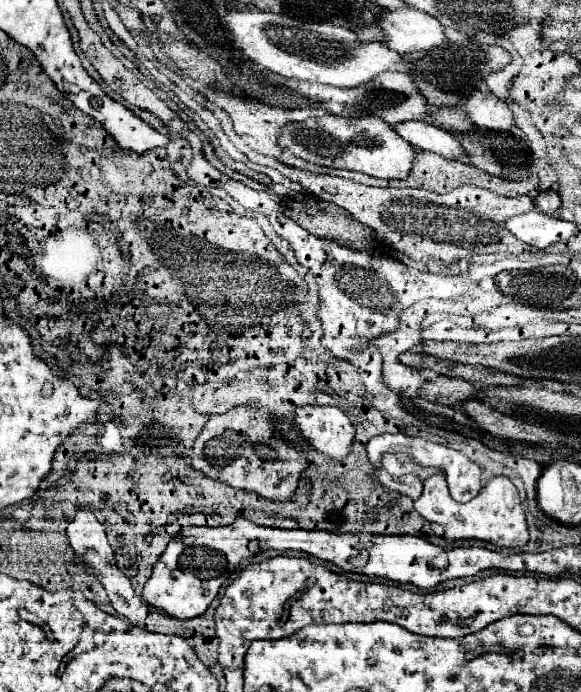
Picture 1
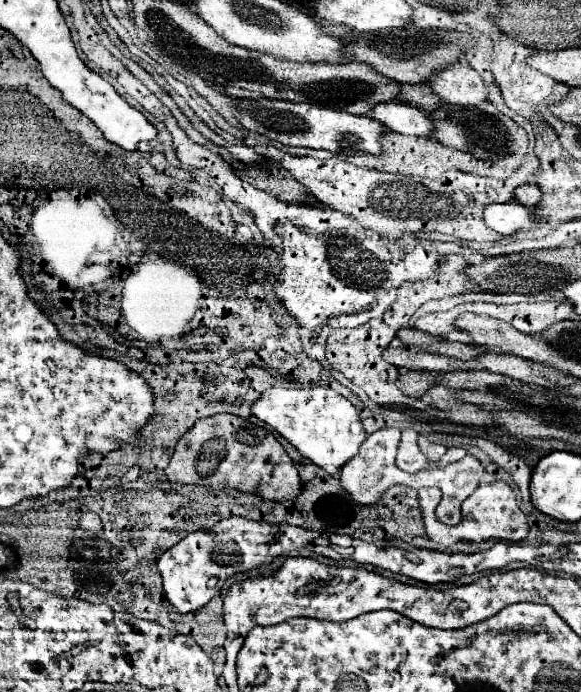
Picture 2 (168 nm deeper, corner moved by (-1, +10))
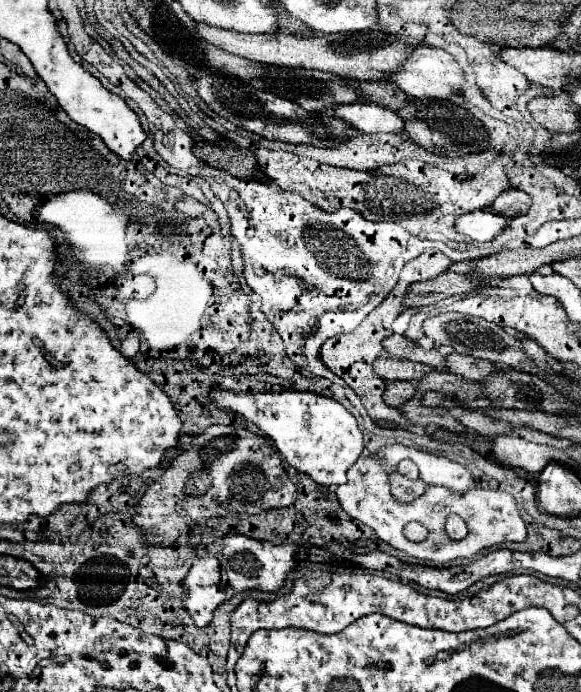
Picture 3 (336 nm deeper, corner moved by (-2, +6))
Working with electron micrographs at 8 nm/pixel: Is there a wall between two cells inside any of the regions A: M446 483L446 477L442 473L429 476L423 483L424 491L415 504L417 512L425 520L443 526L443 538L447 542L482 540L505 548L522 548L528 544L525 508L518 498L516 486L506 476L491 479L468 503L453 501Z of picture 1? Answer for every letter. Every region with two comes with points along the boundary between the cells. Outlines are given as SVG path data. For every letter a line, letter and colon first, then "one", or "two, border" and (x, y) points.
A: one

